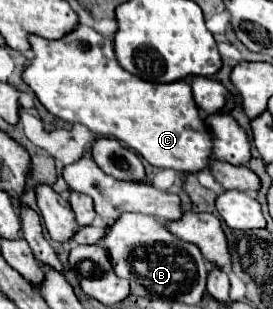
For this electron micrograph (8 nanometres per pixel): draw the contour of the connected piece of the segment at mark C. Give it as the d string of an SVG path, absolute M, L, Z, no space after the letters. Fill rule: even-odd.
M79 24L75 32L63 36L61 40L45 40L35 36L31 38L31 48L35 52L35 58L31 60L31 66L25 68L23 80L53 116L67 122L79 122L99 136L109 136L125 142L133 152L143 156L155 168L171 168L181 174L195 174L209 168L209 162L213 158L213 138L199 114L191 84L187 80L163 86L135 78L119 66L109 38L97 34L85 24Z

